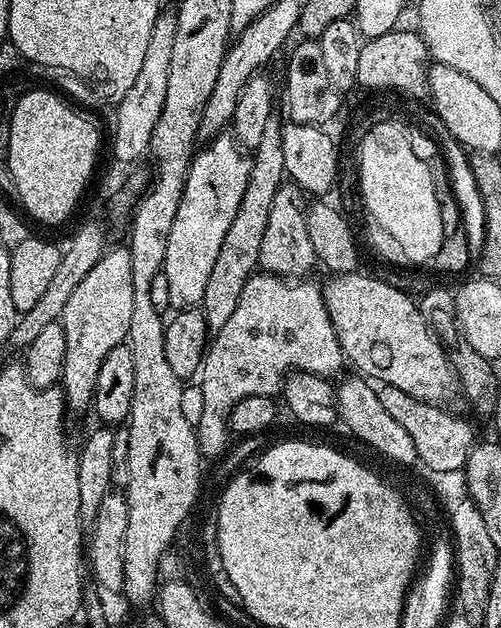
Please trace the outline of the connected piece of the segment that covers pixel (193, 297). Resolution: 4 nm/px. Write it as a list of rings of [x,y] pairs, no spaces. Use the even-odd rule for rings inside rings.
[[[219,135],[202,148],[205,149],[202,152],[200,149],[189,163],[183,198],[179,210],[175,210],[171,234],[167,234],[167,258],[163,271],[170,295],[169,308],[173,310],[200,305],[203,290],[207,290],[207,282],[211,279],[215,258],[223,247],[223,238],[235,219],[239,202],[243,202],[243,190],[247,190],[253,166],[252,159],[232,135]]]

